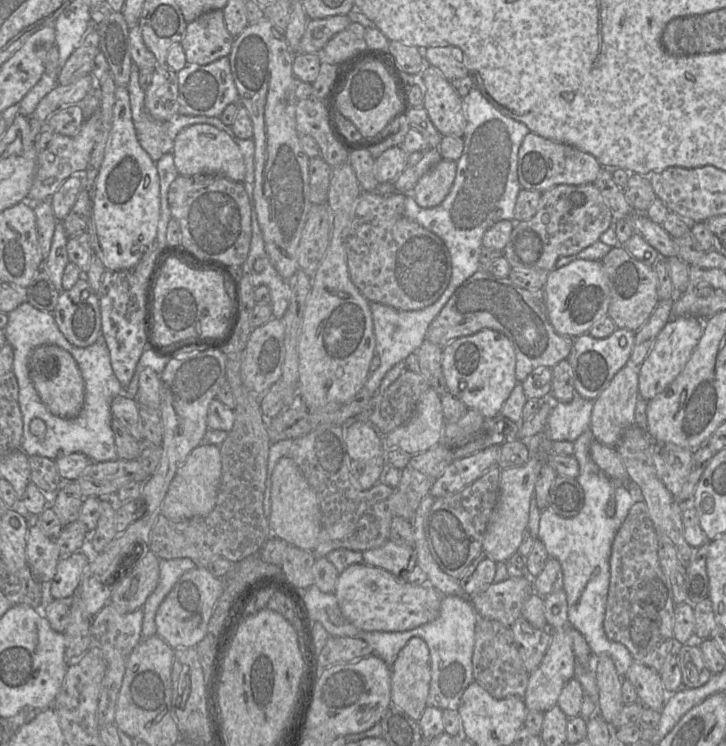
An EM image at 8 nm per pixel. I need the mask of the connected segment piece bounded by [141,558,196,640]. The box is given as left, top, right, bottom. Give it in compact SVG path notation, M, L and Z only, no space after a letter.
M189 558L159 560L160 573L158 585L142 607L142 640L157 634L155 616L160 604L163 602L165 597L172 590L181 576L194 568L196 568L196 565Z

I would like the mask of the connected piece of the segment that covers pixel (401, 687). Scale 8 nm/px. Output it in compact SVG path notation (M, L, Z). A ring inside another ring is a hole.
M411 638L391 667L391 704L411 719L420 720L431 681L431 658L426 642Z

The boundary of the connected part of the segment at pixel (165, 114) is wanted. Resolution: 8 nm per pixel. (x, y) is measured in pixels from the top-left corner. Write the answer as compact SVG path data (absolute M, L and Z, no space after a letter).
M156 65L152 81L145 93L145 108L158 121L166 121L179 114L178 78L167 65Z

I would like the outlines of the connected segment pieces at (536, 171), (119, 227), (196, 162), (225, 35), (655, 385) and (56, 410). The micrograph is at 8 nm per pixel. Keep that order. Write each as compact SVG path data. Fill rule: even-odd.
M529 132L522 142L518 157L518 177L522 189L545 192L557 185L593 183L602 169L597 159L574 146L555 142Z
M117 86L112 126L91 201L92 226L106 270L133 269L156 239L159 219L160 179L156 162L138 141L127 87Z
M193 124L182 129L174 140L172 149L175 167L179 175L223 175L233 181L245 179L246 167L239 146L224 131L209 124Z
M213 10L187 24L181 45L188 64L207 65L229 56L235 38L226 27L223 10Z
M683 315L671 318L658 334L638 373L639 395L649 401L664 392L681 373L703 334L703 324L696 317Z
M41 345L35 348L29 358L29 376L41 401L48 410L63 419L79 415L84 404L85 385L74 357L56 345Z

